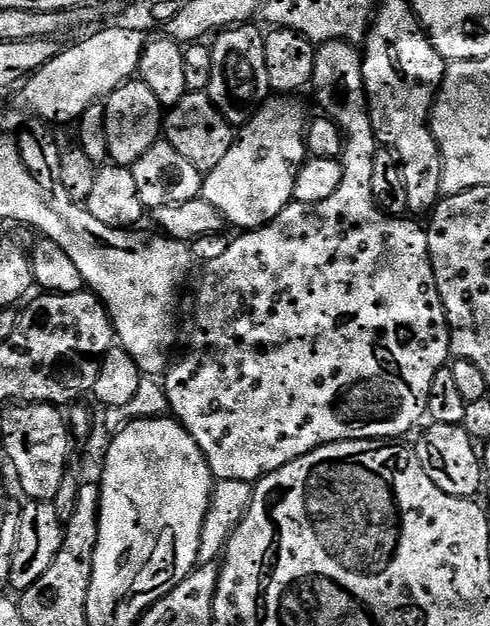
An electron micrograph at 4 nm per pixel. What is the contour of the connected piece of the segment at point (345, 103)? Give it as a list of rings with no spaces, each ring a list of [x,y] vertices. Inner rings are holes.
[[[324,40],[316,47],[315,65],[313,66],[313,89],[315,88],[315,100],[320,104],[322,111],[331,117],[332,122],[343,131],[345,143],[343,146],[343,177],[341,178],[341,186],[337,190],[337,194],[332,194],[330,198],[325,198],[325,202],[317,202],[316,204],[304,204],[302,206],[289,206],[285,210],[281,210],[281,214],[264,228],[256,228],[254,230],[244,231],[242,234],[236,235],[231,240],[229,250],[225,250],[222,258],[216,258],[214,262],[209,262],[202,269],[203,281],[199,284],[199,297],[195,300],[195,333],[191,336],[191,349],[174,363],[168,367],[165,373],[165,381],[167,380],[167,404],[170,415],[178,420],[188,434],[193,438],[193,442],[197,442],[197,446],[201,446],[201,450],[205,454],[205,458],[211,467],[211,475],[216,481],[223,479],[246,480],[257,482],[262,476],[267,476],[271,472],[276,472],[281,466],[285,466],[289,462],[293,462],[297,458],[301,458],[305,454],[309,454],[313,450],[317,450],[326,444],[336,444],[342,440],[382,440],[388,438],[403,438],[403,435],[418,422],[424,419],[427,410],[427,399],[429,398],[429,386],[433,386],[433,378],[448,363],[447,356],[452,355],[451,351],[451,331],[447,325],[447,315],[443,309],[441,302],[441,294],[437,290],[437,282],[433,274],[433,266],[429,258],[429,246],[427,245],[427,234],[422,227],[411,221],[411,218],[392,218],[380,208],[375,195],[373,194],[373,158],[377,151],[377,137],[373,126],[371,125],[371,116],[367,113],[367,95],[365,94],[365,82],[363,81],[363,57],[360,49],[356,45],[346,40]]]

